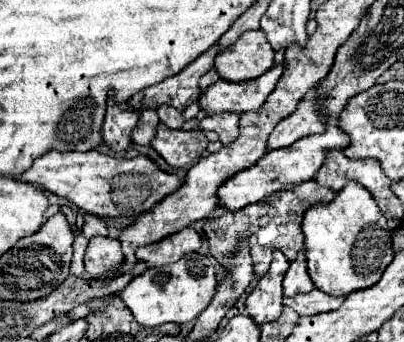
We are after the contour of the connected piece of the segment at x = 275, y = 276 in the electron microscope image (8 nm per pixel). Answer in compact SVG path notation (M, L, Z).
M275 251L269 271L259 279L257 287L247 297L245 305L247 305L249 317L257 325L279 319L279 315L283 311L283 305L281 305L283 287L281 287L281 283L283 283L283 275L287 273L287 267L289 267L289 261L285 259L285 255L281 251Z

